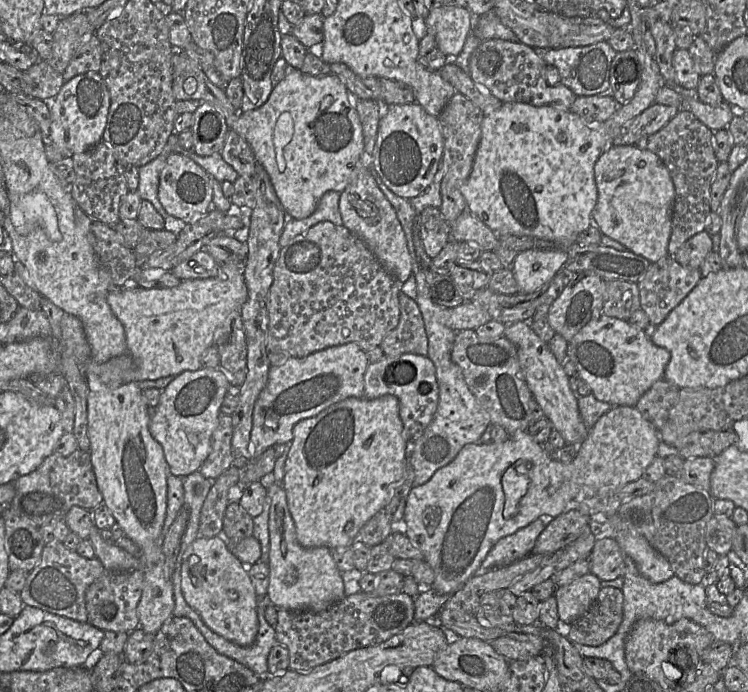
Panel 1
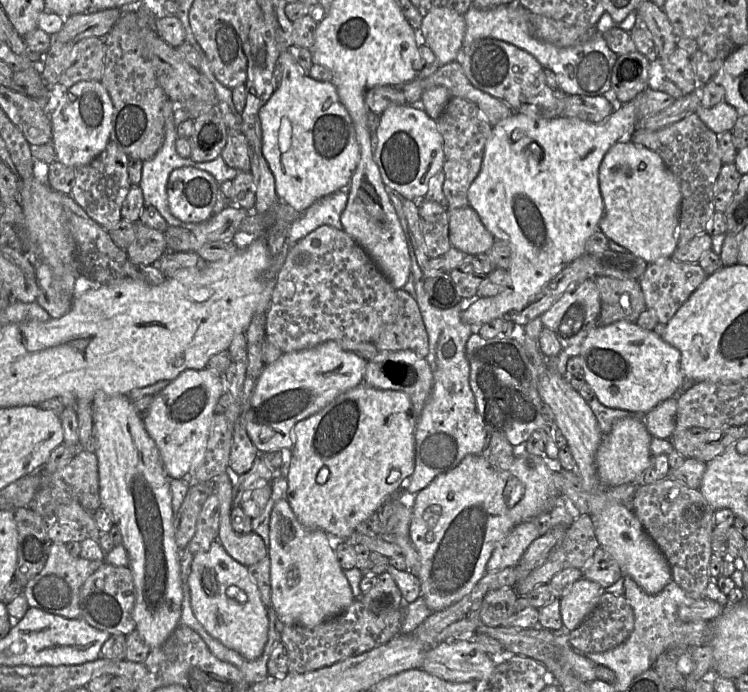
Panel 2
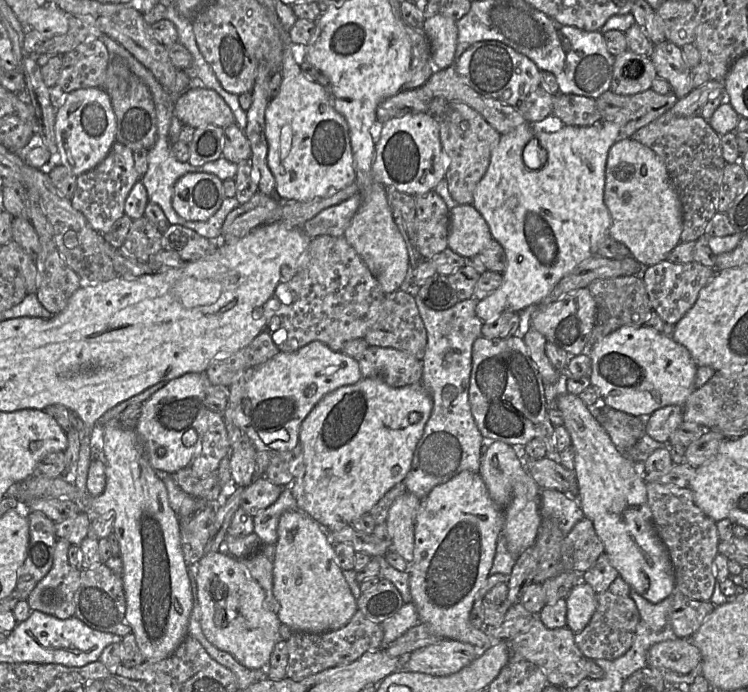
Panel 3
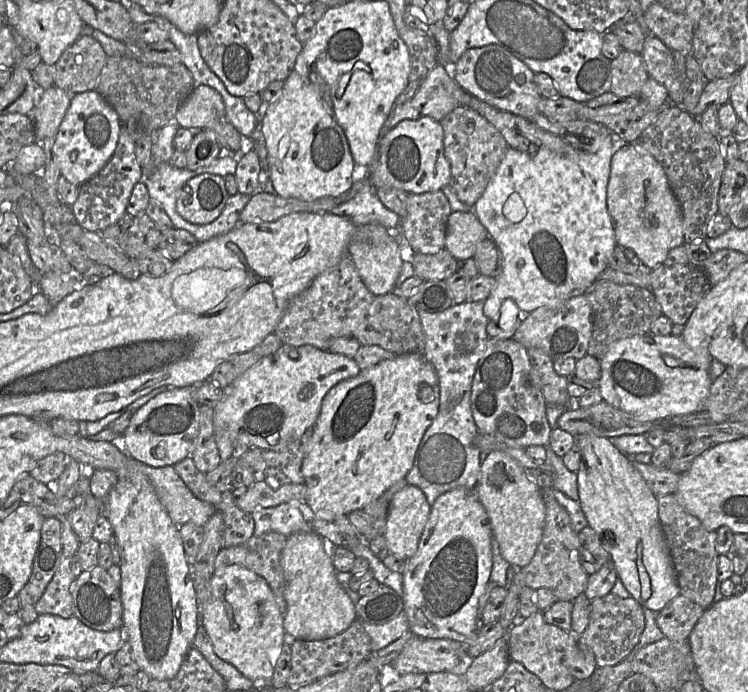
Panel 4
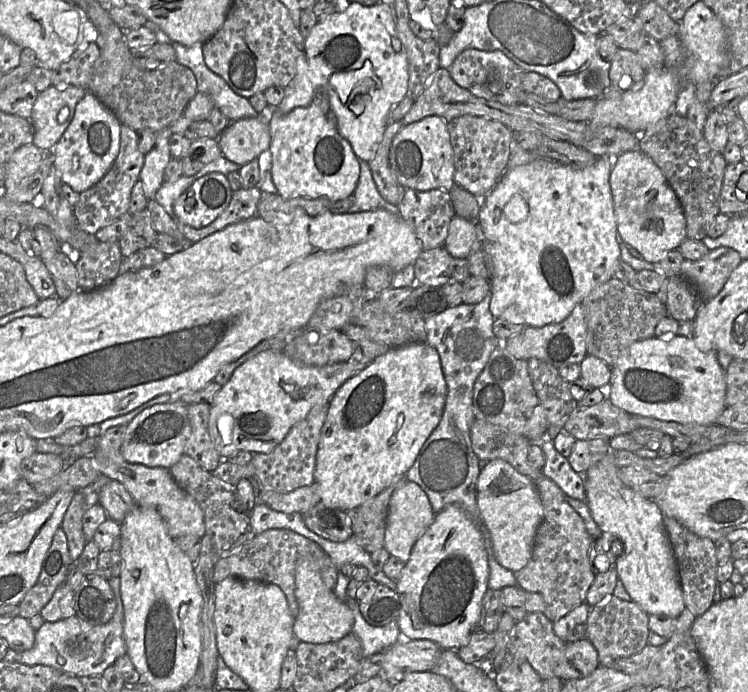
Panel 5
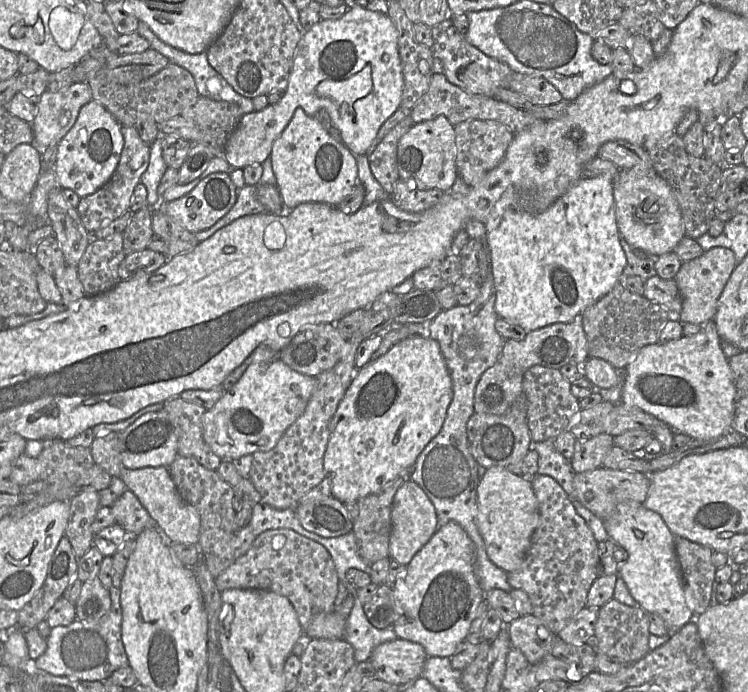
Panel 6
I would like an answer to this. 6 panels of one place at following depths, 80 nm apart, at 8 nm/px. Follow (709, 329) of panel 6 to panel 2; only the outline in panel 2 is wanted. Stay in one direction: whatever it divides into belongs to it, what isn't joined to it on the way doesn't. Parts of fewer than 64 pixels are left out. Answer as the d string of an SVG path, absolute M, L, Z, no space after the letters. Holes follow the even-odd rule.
M617 321L607 326L594 326L580 345L578 356L581 358L582 374L595 397L607 407L634 414L645 415L661 402L674 397L686 380L680 368L680 351L653 330L645 330L636 322Z

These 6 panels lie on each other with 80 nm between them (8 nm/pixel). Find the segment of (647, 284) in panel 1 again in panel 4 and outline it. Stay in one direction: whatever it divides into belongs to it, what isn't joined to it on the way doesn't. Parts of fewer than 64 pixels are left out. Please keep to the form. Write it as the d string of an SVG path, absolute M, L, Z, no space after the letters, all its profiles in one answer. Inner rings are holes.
M690 263L661 264L651 271L650 290L673 324L686 324L710 287L704 269Z

